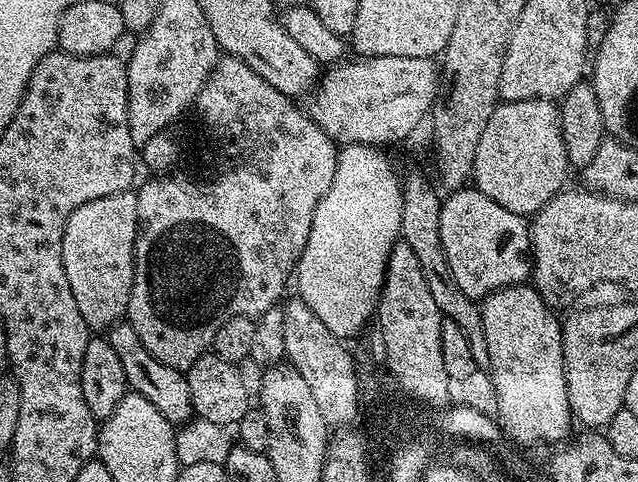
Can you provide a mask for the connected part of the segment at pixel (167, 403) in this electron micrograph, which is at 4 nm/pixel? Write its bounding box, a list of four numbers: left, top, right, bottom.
[105,322,193,425]

